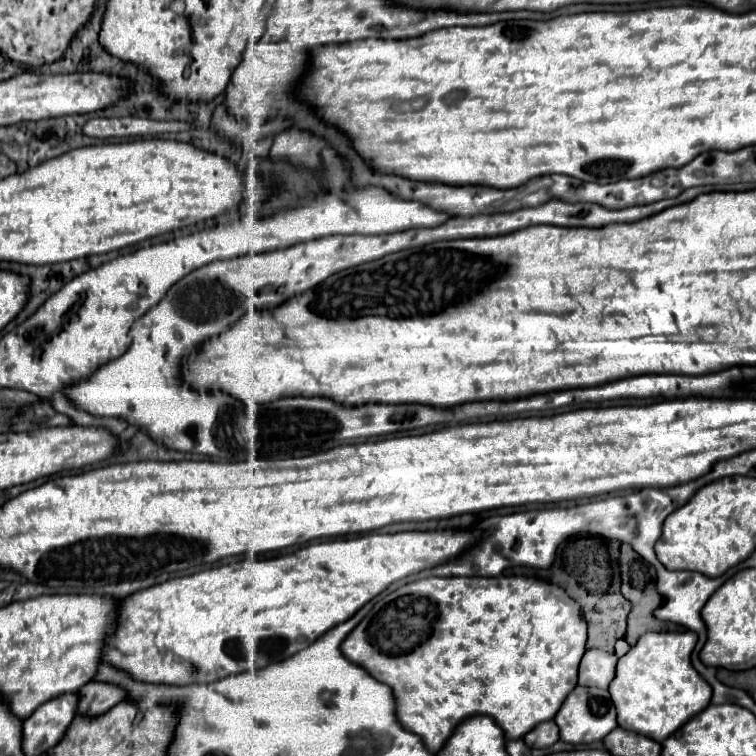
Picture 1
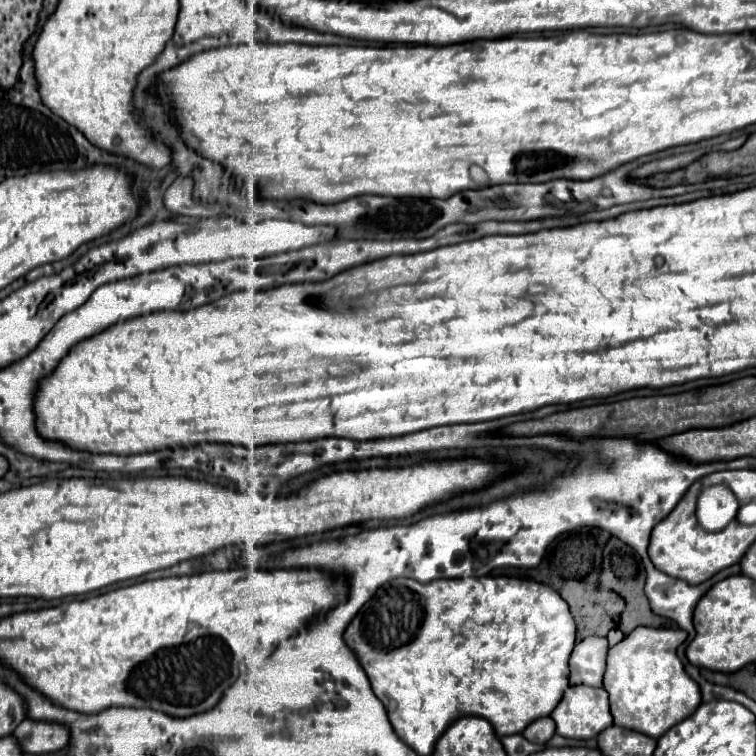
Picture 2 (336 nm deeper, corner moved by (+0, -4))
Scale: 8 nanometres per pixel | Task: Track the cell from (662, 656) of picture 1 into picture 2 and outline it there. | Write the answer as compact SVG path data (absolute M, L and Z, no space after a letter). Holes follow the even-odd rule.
M637 627L609 649L603 687L609 693L615 725L659 739L701 705L699 685L685 673L677 657L677 647L685 637L683 629Z

